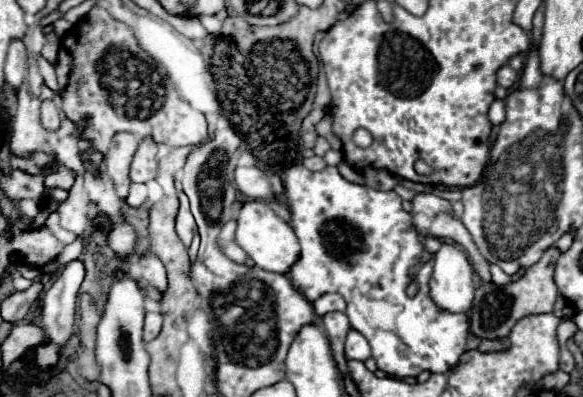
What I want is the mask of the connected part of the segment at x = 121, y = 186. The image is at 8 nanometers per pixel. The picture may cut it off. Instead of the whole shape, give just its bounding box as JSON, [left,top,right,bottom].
[106,132,138,198]

